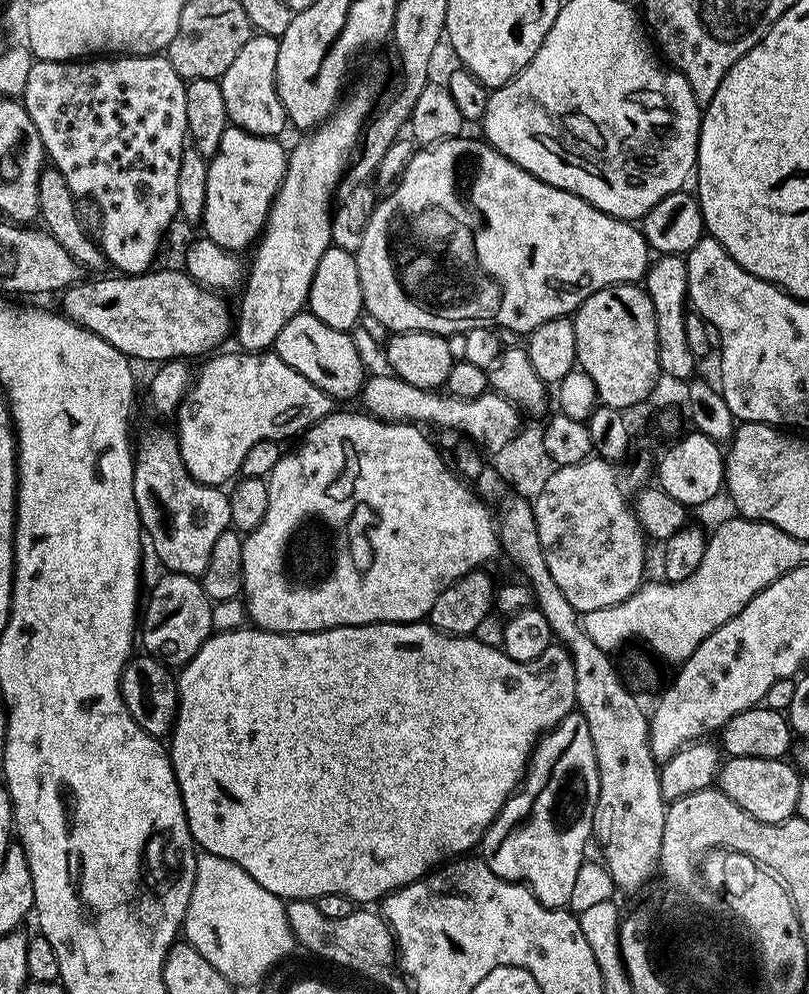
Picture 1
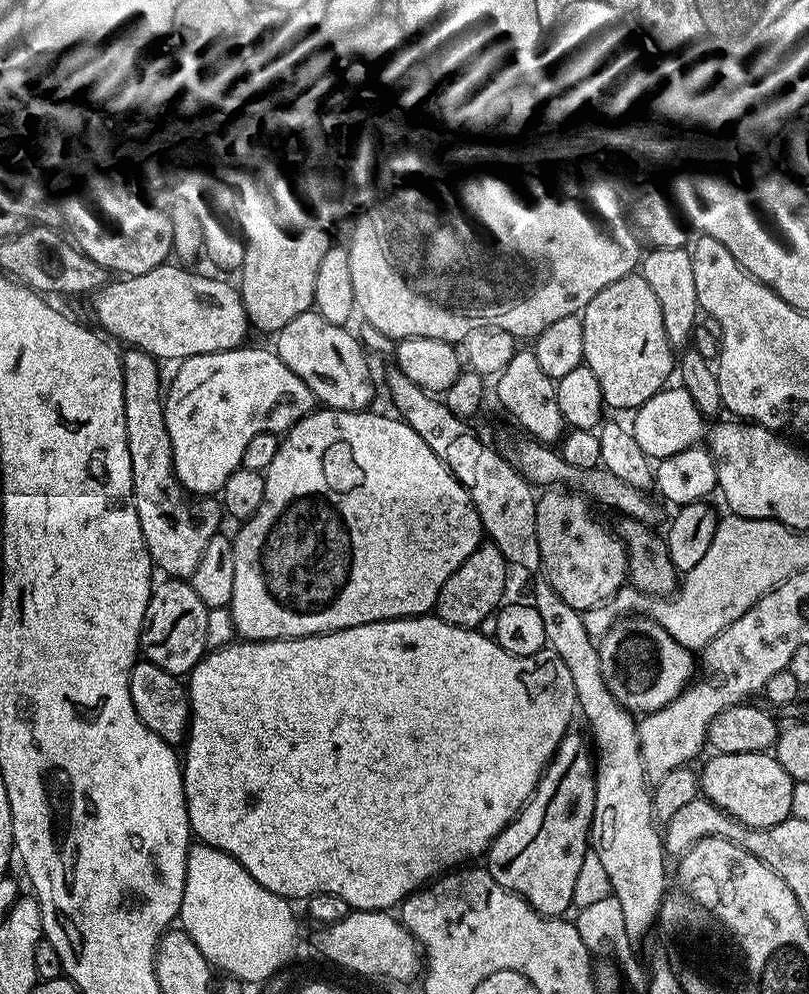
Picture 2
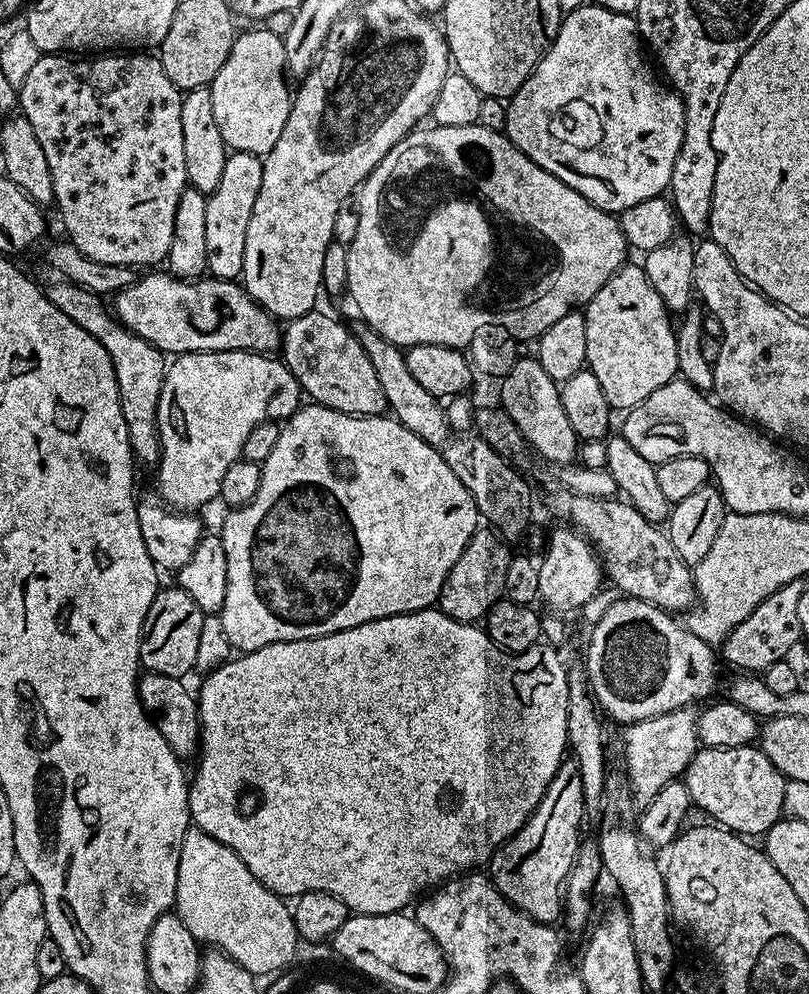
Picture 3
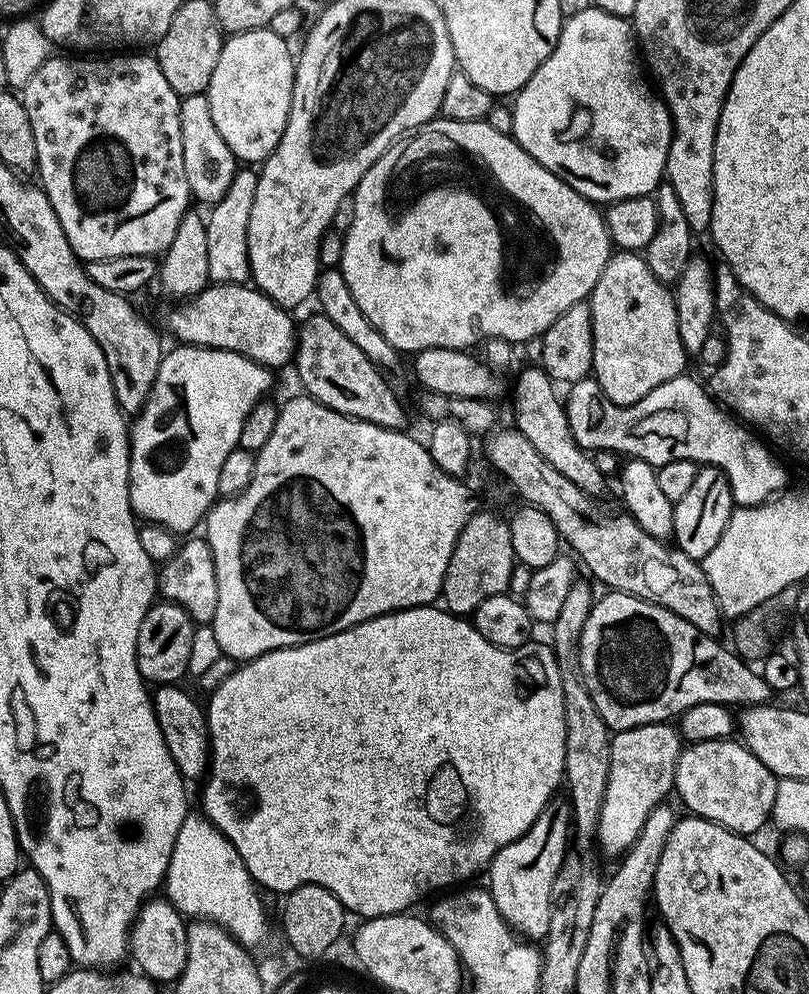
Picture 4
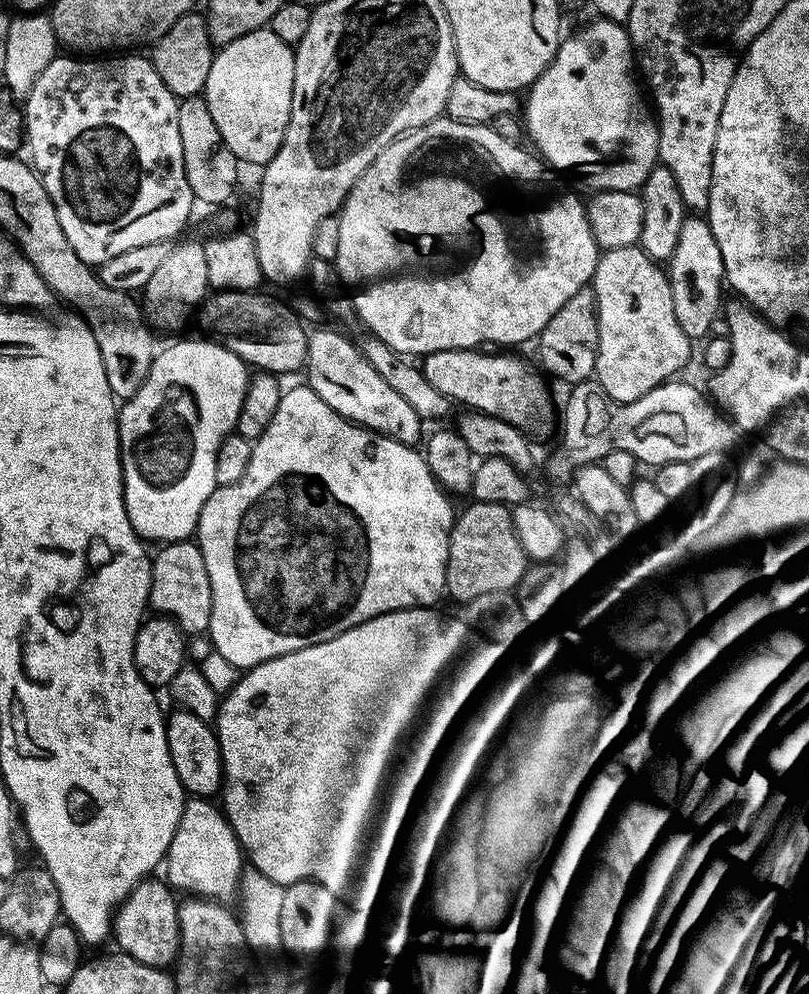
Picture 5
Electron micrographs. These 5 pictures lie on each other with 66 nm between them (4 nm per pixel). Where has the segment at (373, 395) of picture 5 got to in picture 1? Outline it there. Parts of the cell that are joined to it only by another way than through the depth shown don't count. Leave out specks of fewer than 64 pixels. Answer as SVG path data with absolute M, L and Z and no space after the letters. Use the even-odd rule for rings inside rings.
M307 310L299 312L297 316L290 318L290 322L286 322L286 326L282 326L282 334L278 334L274 351L282 358L282 362L286 362L286 366L298 370L302 378L314 382L314 386L321 388L327 396L332 397L333 401L340 402L340 400L350 399L351 396L361 395L366 379L366 369L362 358L358 358L358 350L354 346L351 335L334 330L334 326L326 326L326 322L314 318L311 312Z

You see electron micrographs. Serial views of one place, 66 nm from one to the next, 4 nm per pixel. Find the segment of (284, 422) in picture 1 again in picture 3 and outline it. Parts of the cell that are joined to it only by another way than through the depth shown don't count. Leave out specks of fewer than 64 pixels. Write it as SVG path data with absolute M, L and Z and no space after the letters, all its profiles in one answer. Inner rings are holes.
M186 352L177 355L173 360L176 361L173 364L171 361L164 369L162 394L158 398L156 425L160 435L160 459L154 468L154 471L156 471L157 492L155 492L155 495L173 510L200 510L196 508L210 503L212 499L215 501L219 497L222 477L226 475L226 470L230 470L230 466L234 466L236 460L241 459L242 442L246 442L246 437L250 434L250 430L254 430L254 426L258 426L263 420L283 422L289 416L293 416L297 408L301 407L302 399L300 400L300 396L302 397L302 389L294 378L294 374L284 365L283 359L273 358L271 355L262 352Z

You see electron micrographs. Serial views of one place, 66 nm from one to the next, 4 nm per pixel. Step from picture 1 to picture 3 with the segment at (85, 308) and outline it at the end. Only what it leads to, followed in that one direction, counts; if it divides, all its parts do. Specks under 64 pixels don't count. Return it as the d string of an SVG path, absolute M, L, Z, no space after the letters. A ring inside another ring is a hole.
M152 270L149 276L141 275L130 286L126 286L126 290L115 293L114 315L121 324L125 324L127 328L134 334L138 334L138 338L146 338L146 342L150 342L159 351L165 354L183 354L186 352L262 352L272 354L281 347L282 344L282 328L275 316L266 311L262 306L256 304L255 300L244 291L243 287L235 280L218 280L215 278L193 278L191 280L182 280L179 276L169 274L167 271Z

